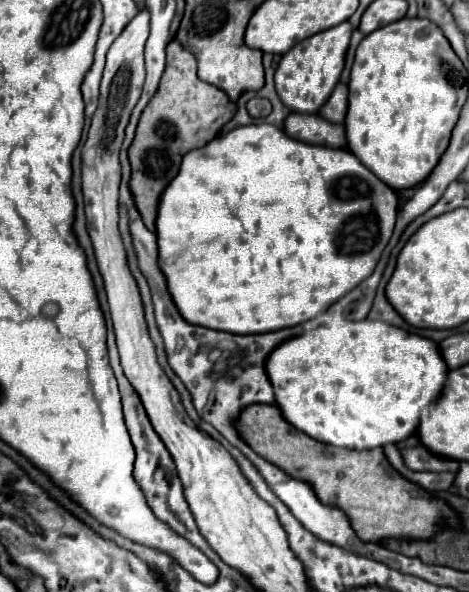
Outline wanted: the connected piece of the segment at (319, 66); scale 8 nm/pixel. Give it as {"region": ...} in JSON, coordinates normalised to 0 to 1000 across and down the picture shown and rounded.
{"region":[[[725,39],[708,49],[695,49],[652,69],[640,69],[618,83],[593,106],[584,123],[584,144],[597,171],[631,191],[678,191],[687,177],[704,167],[704,157],[712,154],[729,113],[733,113],[733,93],[742,83],[751,42]]]}

